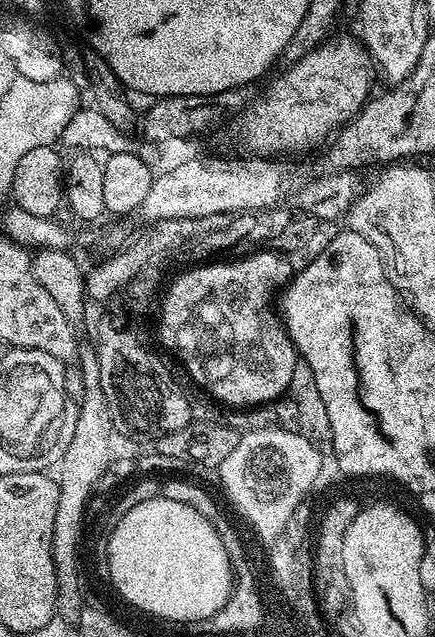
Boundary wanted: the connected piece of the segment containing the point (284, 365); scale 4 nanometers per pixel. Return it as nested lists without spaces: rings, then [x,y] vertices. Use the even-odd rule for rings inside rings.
[[[263,248],[232,259],[232,266],[239,266],[239,294],[259,294],[257,308],[253,308],[257,316],[255,326],[259,326],[259,345],[257,376],[223,376],[223,380],[211,380],[211,384],[215,384],[215,393],[211,398],[226,407],[254,408],[280,399],[290,389],[293,371],[299,365],[298,352],[286,327],[269,311],[273,292],[277,289],[280,291],[290,283],[293,267],[285,257],[269,250]],[[235,384],[239,384],[239,388],[235,388]]]

